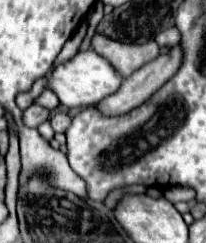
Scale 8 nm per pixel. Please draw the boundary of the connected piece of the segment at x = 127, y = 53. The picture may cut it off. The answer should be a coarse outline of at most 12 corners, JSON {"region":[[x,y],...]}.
{"region":[[94,35],[92,47],[126,77],[160,55],[156,41],[126,45]]}

